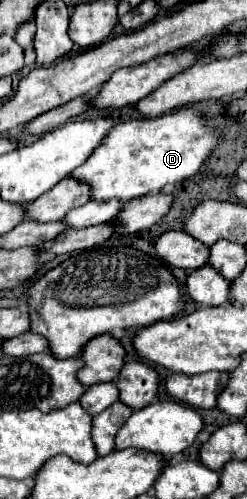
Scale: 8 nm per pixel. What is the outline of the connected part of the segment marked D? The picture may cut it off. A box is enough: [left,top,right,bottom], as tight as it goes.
[70,109,216,203]

